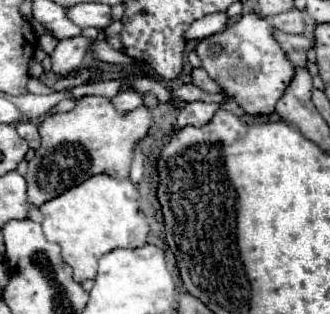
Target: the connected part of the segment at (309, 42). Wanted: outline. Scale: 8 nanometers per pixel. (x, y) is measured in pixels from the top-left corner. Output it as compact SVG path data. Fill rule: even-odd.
M278 32L276 34L282 50L286 52L286 56L290 58L290 62L294 66L306 66L306 56L308 56L308 50L314 48L314 38L306 38L306 36L292 36L292 34L284 34L284 32Z

